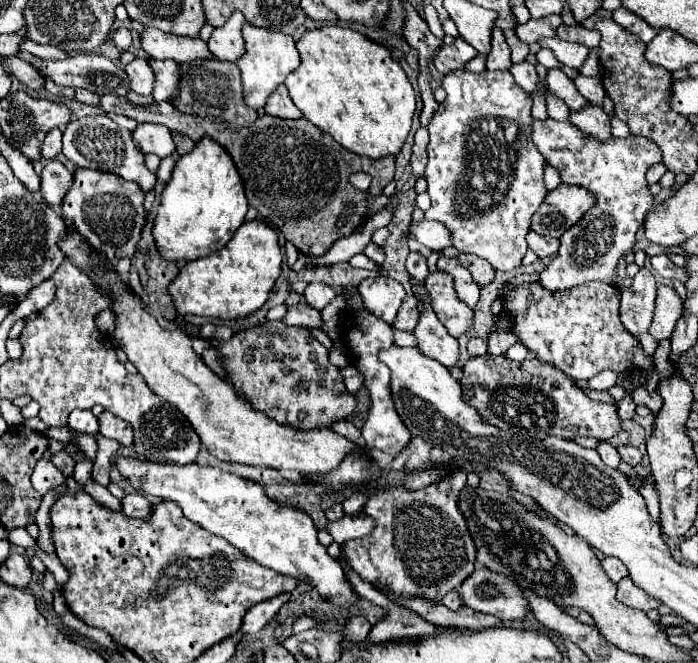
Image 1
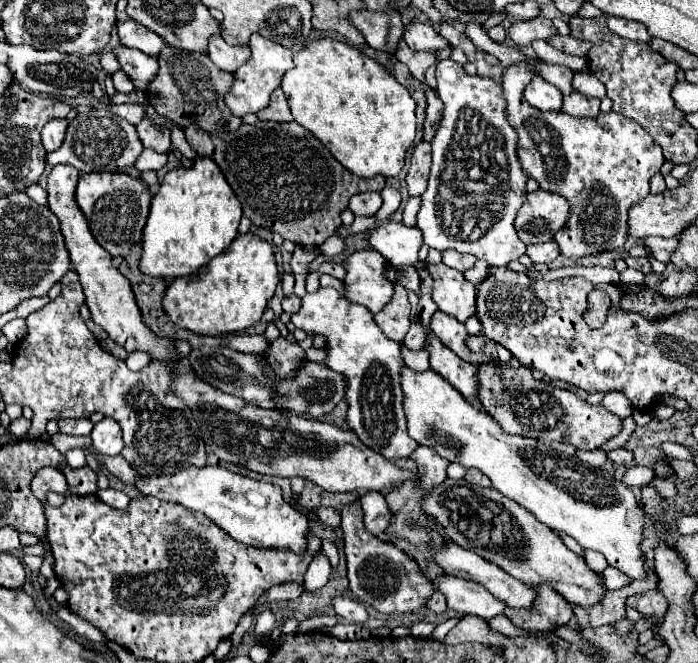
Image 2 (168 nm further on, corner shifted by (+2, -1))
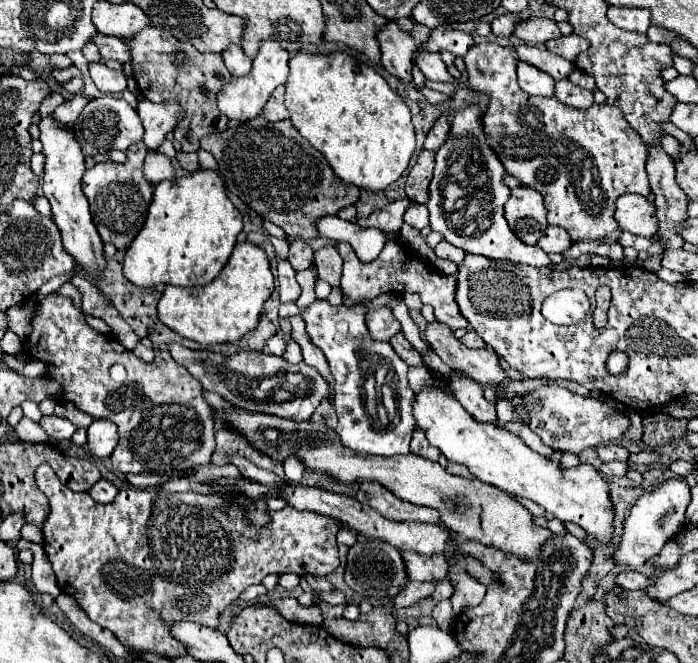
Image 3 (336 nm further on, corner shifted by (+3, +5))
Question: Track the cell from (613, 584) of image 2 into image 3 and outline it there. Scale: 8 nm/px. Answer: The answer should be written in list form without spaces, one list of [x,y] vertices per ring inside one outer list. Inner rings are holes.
[[[628,569],[616,577],[616,583],[624,589],[648,589],[652,585],[652,579],[640,571]]]

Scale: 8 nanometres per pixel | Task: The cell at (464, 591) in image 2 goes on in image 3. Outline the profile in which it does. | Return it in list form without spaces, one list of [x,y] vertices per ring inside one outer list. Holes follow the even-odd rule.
[[[400,551],[404,557],[404,567],[408,569],[408,581],[444,581],[446,579],[446,561],[442,555],[424,557],[412,551]]]

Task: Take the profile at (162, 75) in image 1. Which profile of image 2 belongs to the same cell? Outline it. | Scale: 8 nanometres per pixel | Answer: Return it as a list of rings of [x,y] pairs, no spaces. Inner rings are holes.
[[[117,47],[115,55],[121,63],[121,69],[133,79],[135,87],[139,91],[145,91],[147,85],[157,77],[157,59],[151,55],[145,55],[143,51],[129,49],[129,47]]]

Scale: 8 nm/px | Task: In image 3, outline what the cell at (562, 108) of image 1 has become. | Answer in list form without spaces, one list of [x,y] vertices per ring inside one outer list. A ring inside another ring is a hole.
[[[524,61],[518,63],[518,85],[522,91],[528,95],[542,95],[542,97],[552,97],[554,89],[554,79],[548,77],[548,73],[536,69],[534,65],[528,65]]]

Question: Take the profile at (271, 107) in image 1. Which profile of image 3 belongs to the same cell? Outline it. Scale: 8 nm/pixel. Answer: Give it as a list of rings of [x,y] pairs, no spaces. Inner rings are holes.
[[[280,85],[280,87],[272,93],[272,97],[268,99],[262,115],[264,115],[268,121],[280,121],[280,119],[288,119],[288,117],[290,117],[288,109],[284,107],[284,85]]]

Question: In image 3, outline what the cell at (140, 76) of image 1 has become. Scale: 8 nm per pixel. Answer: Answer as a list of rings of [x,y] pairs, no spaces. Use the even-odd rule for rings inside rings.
[[[102,61],[98,63],[90,63],[88,65],[88,71],[90,71],[90,77],[94,81],[94,85],[102,91],[102,93],[120,93],[126,89],[126,77],[122,71],[112,71],[108,69]]]

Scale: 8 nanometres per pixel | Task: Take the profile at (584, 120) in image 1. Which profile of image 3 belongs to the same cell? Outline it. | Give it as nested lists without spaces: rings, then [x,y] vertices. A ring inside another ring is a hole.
[[[568,79],[556,81],[554,85],[554,99],[558,99],[560,103],[574,107],[574,109],[588,109],[594,103],[594,95],[578,85],[574,85]]]

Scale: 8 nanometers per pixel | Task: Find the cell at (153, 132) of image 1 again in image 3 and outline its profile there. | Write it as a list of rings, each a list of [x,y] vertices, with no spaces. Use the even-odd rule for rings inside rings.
[[[142,97],[138,101],[138,115],[144,123],[144,137],[148,149],[158,149],[166,135],[174,131],[178,121],[184,119],[184,111],[178,103],[152,103]]]

